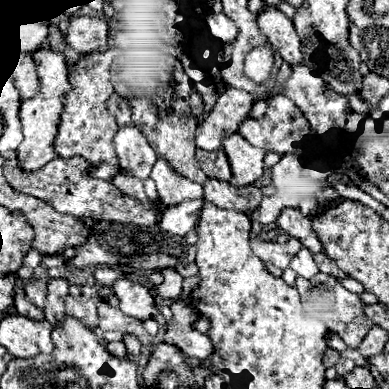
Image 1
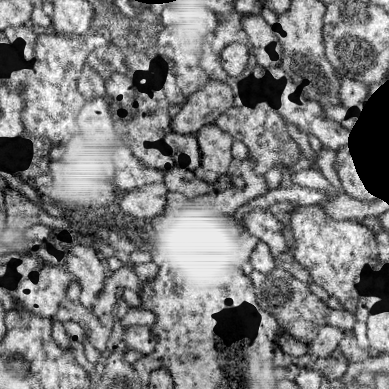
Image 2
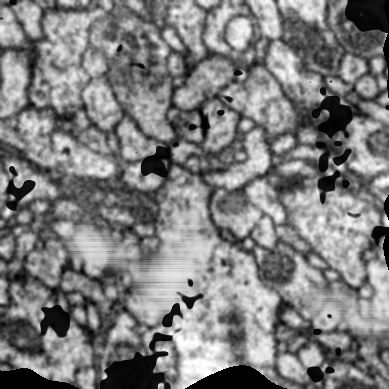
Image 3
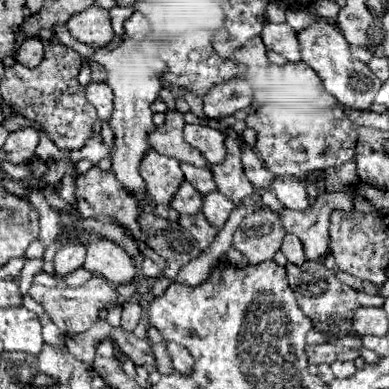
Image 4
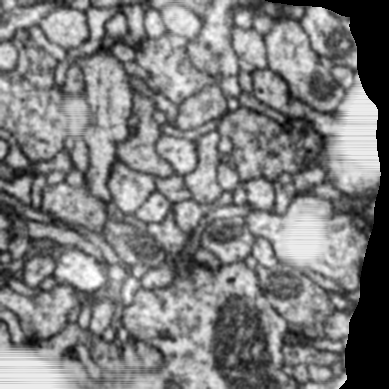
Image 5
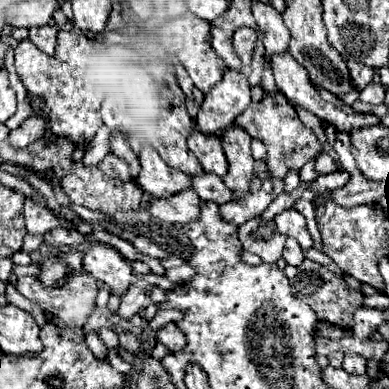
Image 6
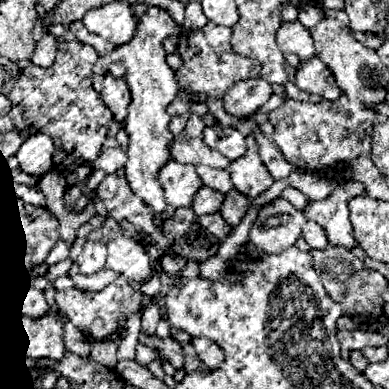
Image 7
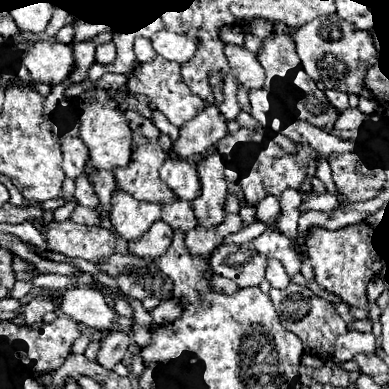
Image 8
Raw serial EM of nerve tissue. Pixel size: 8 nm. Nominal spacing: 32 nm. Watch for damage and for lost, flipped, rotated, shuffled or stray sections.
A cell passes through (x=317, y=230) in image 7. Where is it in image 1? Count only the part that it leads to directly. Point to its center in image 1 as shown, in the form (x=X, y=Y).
(x=304, y=266)

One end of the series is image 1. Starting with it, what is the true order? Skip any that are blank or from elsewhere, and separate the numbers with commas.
1, 3, 2, 6, 8, 5, 4, 7

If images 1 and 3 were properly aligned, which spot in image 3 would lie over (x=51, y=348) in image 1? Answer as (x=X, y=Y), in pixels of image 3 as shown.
(x=8, y=299)

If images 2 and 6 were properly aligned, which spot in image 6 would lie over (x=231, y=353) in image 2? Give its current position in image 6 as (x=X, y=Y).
(x=267, y=345)

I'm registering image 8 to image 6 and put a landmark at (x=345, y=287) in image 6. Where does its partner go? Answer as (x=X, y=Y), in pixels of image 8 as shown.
(x=329, y=313)

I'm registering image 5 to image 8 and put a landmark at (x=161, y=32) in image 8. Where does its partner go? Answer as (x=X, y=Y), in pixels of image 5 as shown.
(x=171, y=7)

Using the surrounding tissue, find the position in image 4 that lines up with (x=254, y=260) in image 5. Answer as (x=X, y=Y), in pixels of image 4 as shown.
(x=282, y=259)

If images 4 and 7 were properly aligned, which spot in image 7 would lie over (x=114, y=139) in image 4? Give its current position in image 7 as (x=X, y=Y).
(x=130, y=147)

